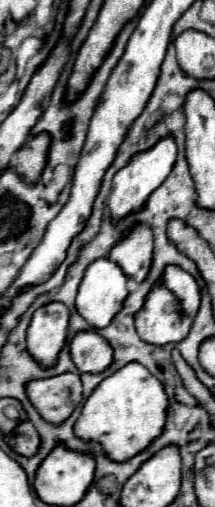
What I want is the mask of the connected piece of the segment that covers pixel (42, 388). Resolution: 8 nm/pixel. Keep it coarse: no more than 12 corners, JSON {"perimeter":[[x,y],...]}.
{"perimeter":[[79,374],[27,384],[45,422],[63,424],[81,402]]}

